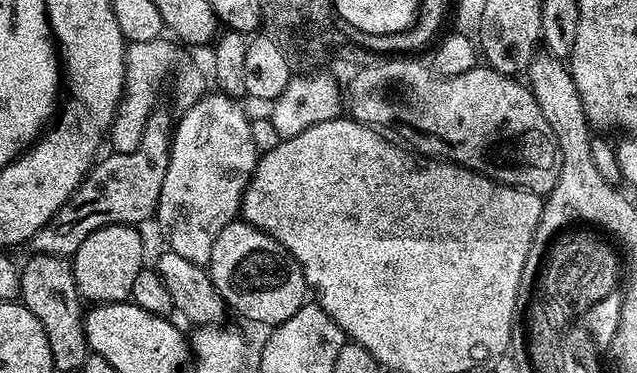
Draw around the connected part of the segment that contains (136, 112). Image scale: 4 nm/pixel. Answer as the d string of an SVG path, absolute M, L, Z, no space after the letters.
M166 38L145 40L142 43L130 42L126 49L125 73L126 82L123 85L123 97L118 103L114 119L109 130L110 148L121 154L131 154L140 145L148 115L155 108L157 91L165 75L176 67L179 53L176 47L167 42Z

